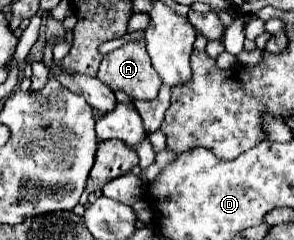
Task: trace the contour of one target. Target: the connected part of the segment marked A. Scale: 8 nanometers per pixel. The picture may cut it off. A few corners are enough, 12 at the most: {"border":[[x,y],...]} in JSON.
{"border":[[144,40],[106,54],[98,78],[134,100],[156,98],[162,84]]}

